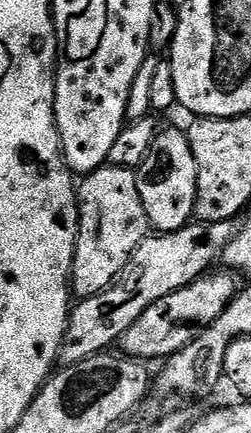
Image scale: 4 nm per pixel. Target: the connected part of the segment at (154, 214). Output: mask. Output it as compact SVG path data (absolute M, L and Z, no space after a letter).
M168 129L157 132L152 152L135 170L138 179L138 195L142 195L142 207L146 207L146 219L156 233L173 233L193 220L196 211L198 171L194 163L187 132Z

